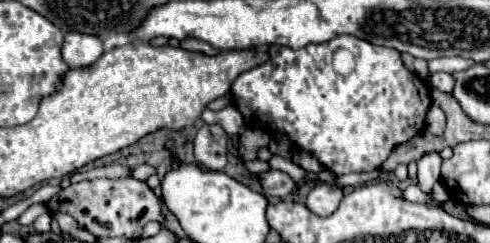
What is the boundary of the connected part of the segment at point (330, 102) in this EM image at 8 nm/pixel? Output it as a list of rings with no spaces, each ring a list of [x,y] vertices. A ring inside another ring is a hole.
[[[337,36],[331,42],[309,44],[299,50],[269,46],[269,52],[271,58],[265,64],[239,74],[233,82],[231,100],[235,108],[243,114],[247,126],[287,136],[297,150],[309,152],[337,176],[377,170],[395,146],[409,142],[425,128],[425,116],[431,106],[429,88],[419,76],[405,68],[401,52],[395,52],[395,48],[375,46],[357,36]],[[339,48],[347,48],[355,58],[355,68],[349,74],[337,74],[333,68],[333,54]]]

